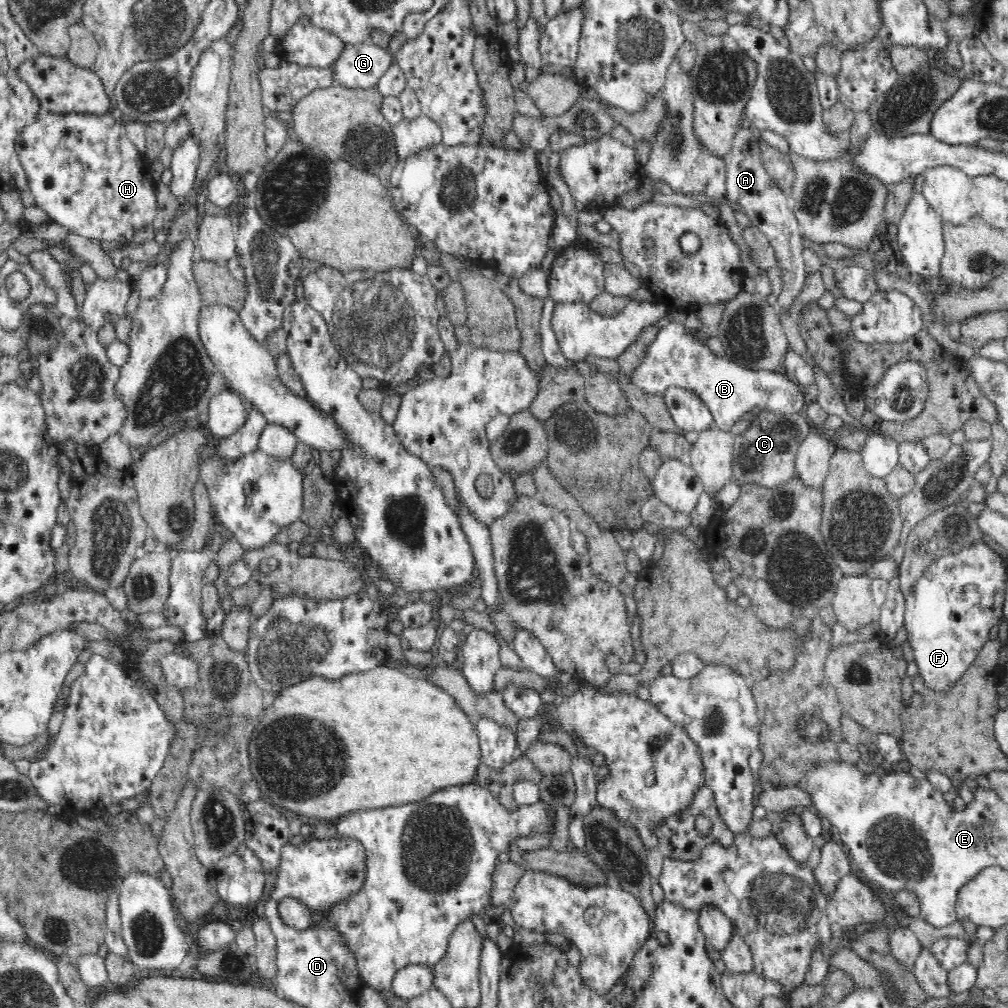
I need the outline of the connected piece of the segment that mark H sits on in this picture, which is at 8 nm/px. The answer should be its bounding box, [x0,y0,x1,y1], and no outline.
[16,111,158,243]

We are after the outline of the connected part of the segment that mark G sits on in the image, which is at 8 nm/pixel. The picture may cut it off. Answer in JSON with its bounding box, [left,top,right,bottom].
[331,42,394,89]

